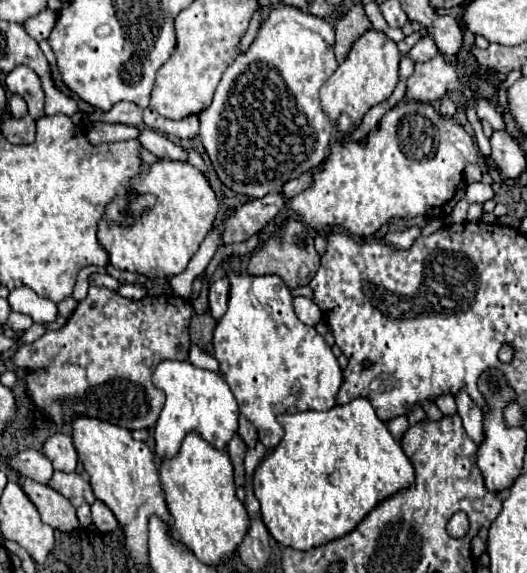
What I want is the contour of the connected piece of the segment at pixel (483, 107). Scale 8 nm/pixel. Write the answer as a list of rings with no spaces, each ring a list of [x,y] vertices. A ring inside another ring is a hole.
[[[478,99],[476,113],[478,113],[478,117],[480,117],[480,119],[486,119],[486,121],[492,125],[492,129],[494,129],[494,131],[502,131],[502,129],[506,129],[502,115],[500,115],[500,113],[496,111],[496,107],[494,107],[494,105],[490,105],[486,99]]]

